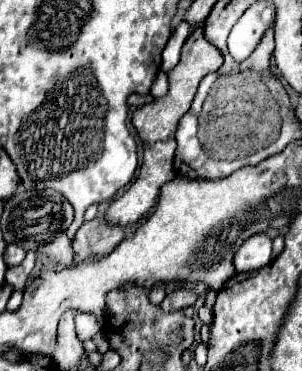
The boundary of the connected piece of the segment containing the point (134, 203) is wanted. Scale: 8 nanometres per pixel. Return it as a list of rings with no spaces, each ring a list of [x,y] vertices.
[[[201,26],[195,28],[191,32],[191,36],[187,38],[187,42],[183,44],[181,50],[181,60],[179,64],[169,72],[169,92],[163,98],[153,100],[151,104],[141,106],[135,114],[133,114],[133,126],[139,134],[139,138],[145,144],[145,154],[143,154],[143,164],[139,170],[137,180],[111,204],[111,208],[107,210],[107,220],[113,224],[121,224],[127,226],[131,222],[137,222],[139,218],[143,218],[155,204],[159,188],[173,180],[175,170],[173,170],[173,154],[175,154],[175,130],[179,124],[179,118],[189,110],[193,96],[197,92],[197,86],[201,82],[203,76],[207,76],[209,72],[219,70],[223,64],[223,56],[221,52],[203,36]]]

